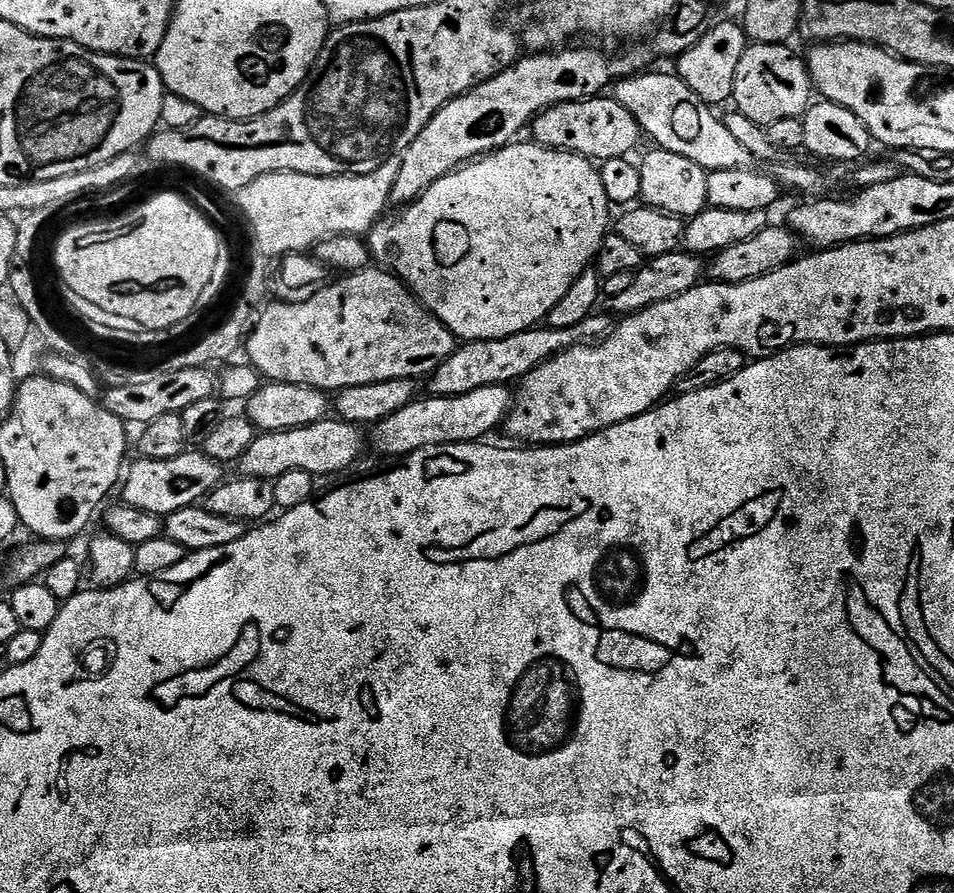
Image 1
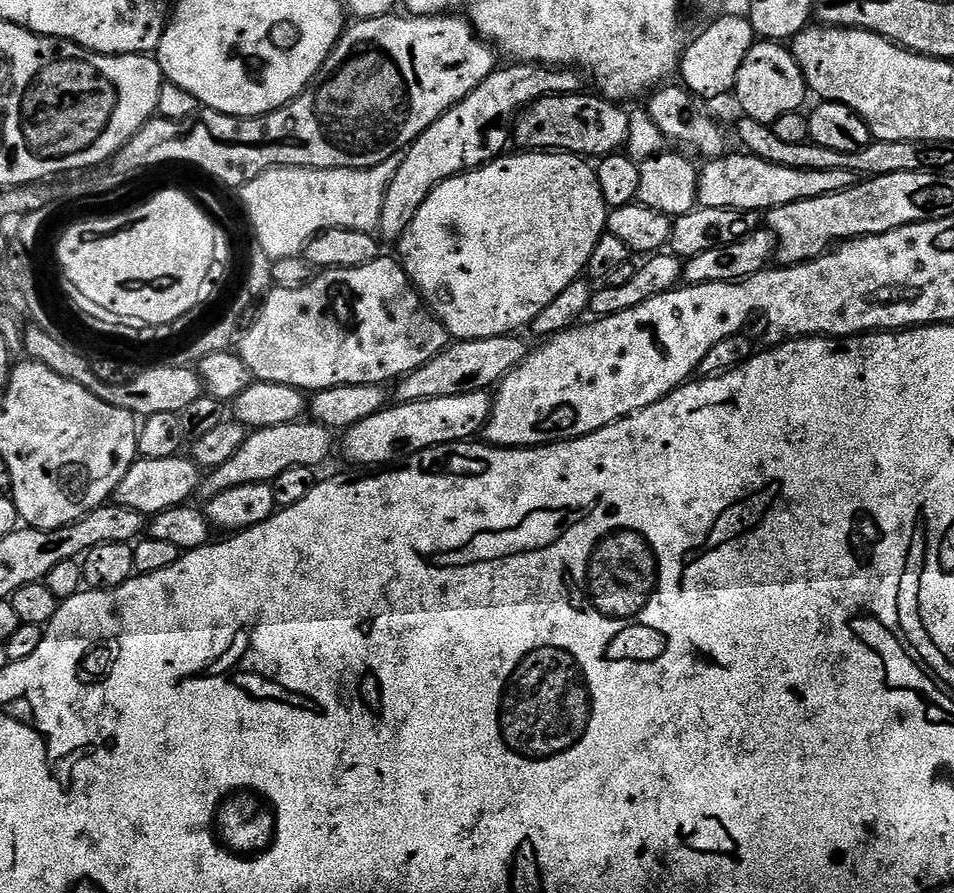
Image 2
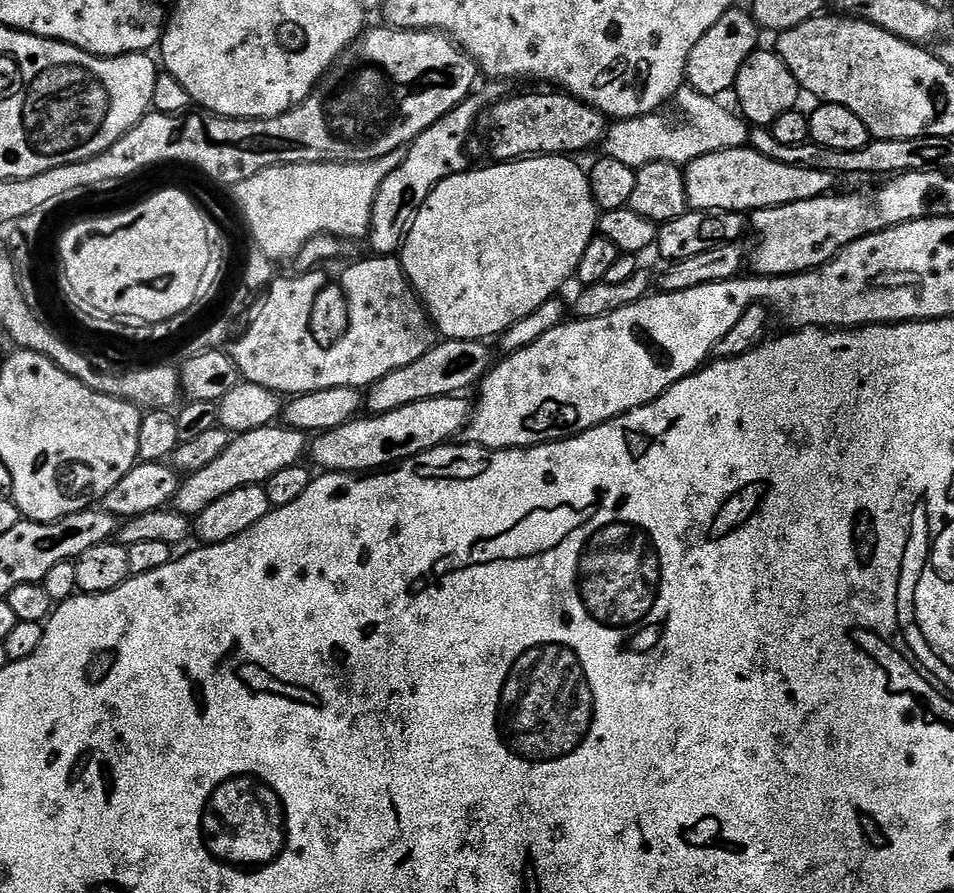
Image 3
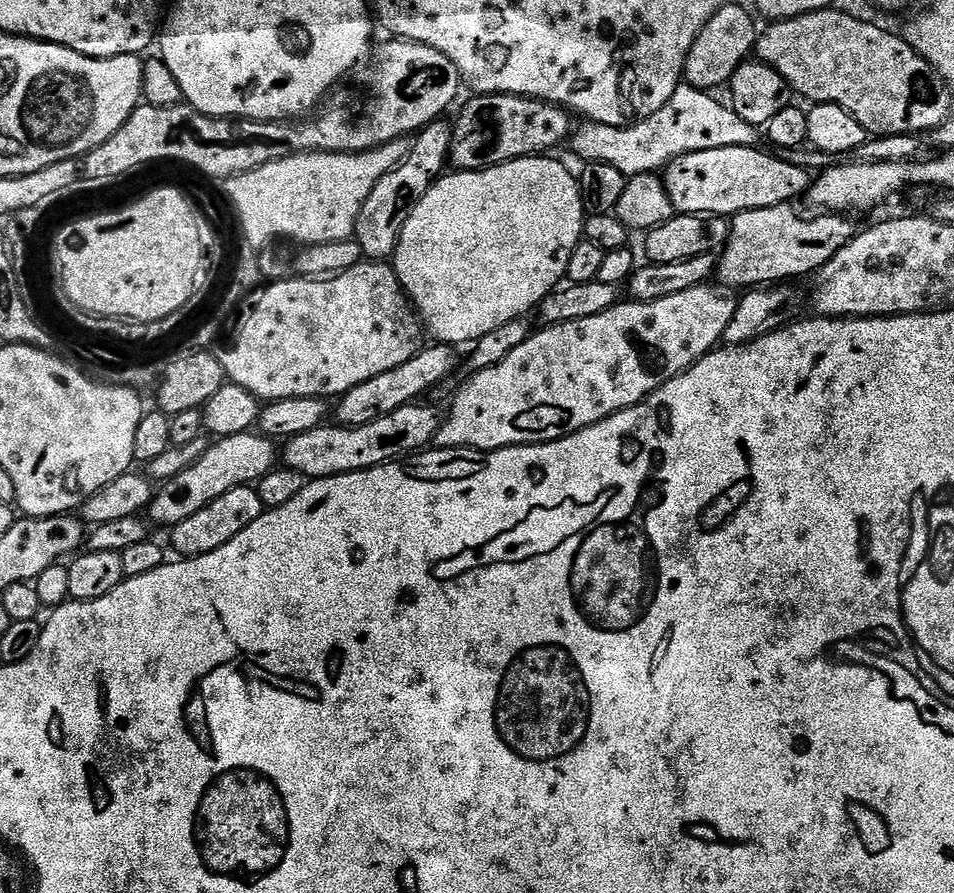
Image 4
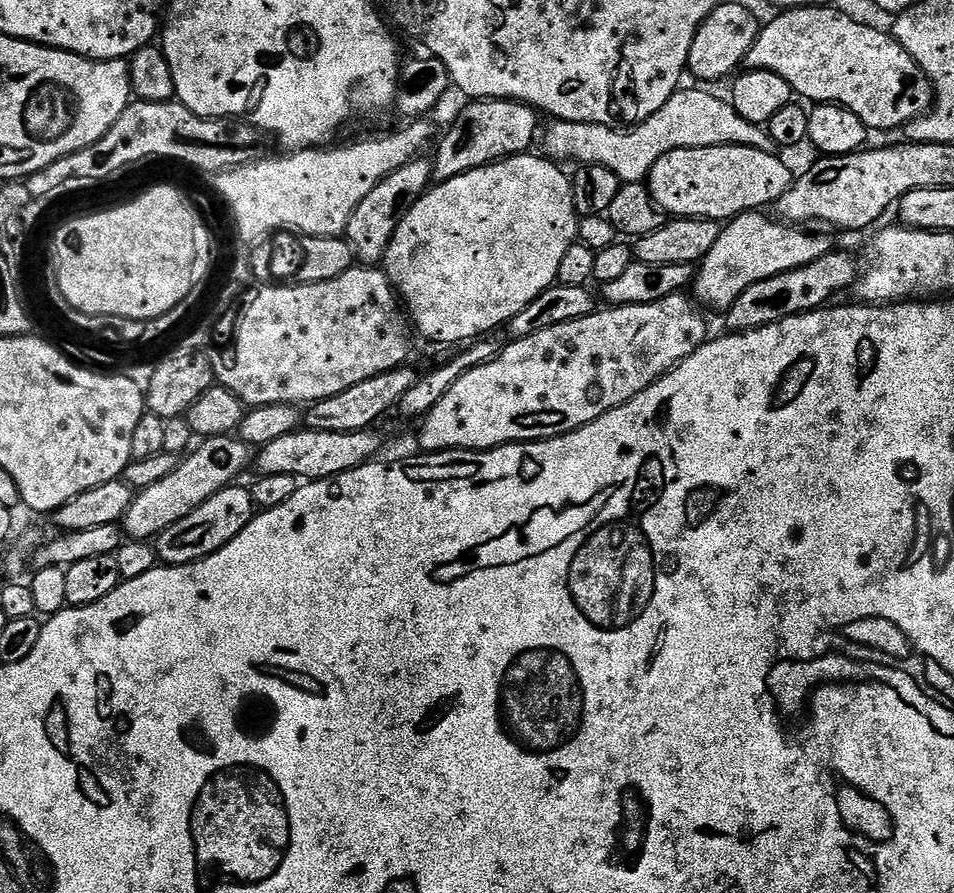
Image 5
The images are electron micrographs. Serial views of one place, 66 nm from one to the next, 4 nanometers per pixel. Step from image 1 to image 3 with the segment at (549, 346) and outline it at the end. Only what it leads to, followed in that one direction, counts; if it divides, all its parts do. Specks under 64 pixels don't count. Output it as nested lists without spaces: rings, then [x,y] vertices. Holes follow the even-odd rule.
[[[441,339],[418,362],[402,366],[402,370],[390,370],[386,378],[375,380],[366,392],[366,408],[373,416],[390,414],[410,402],[426,402],[426,398],[442,398],[467,393],[467,388],[475,389],[493,367],[492,352],[482,340]]]

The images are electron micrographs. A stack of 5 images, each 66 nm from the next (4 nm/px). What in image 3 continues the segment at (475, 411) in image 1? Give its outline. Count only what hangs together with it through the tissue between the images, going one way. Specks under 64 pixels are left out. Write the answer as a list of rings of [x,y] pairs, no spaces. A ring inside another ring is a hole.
[[[460,394],[454,396],[443,396],[442,398],[426,398],[426,402],[410,402],[410,406],[402,406],[398,410],[390,410],[390,414],[382,414],[381,416],[373,416],[371,414],[361,415],[359,418],[346,422],[334,430],[313,435],[310,440],[310,460],[312,456],[313,462],[316,463],[317,466],[320,467],[320,470],[323,470],[324,472],[351,472],[353,474],[367,474],[373,470],[383,470],[389,466],[395,466],[399,464],[401,460],[409,460],[411,456],[417,456],[423,452],[428,452],[431,448],[438,448],[441,444],[455,441],[468,425],[470,404],[469,401],[467,404],[464,399],[465,397]]]

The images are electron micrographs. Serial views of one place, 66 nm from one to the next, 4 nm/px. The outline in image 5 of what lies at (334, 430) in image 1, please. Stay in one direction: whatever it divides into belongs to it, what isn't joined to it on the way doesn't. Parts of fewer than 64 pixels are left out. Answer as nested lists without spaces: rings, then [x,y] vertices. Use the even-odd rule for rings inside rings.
[[[232,434],[207,437],[181,459],[174,474],[166,474],[166,478],[154,482],[154,486],[146,486],[133,495],[130,510],[126,510],[122,521],[125,533],[133,540],[151,541],[159,536],[162,530],[174,526],[174,522],[186,518],[186,514],[198,510],[198,506],[214,498],[214,494],[224,488],[233,487],[239,481],[236,479],[247,468],[250,468],[249,445],[242,443]]]

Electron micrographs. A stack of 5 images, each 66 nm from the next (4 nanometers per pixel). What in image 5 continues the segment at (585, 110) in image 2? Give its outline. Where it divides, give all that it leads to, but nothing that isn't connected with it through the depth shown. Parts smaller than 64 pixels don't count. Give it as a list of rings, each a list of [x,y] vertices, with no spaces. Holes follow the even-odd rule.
[[[472,100],[456,116],[456,121],[448,128],[448,133],[439,137],[435,145],[436,156],[431,157],[432,178],[436,184],[444,184],[450,178],[458,178],[470,170],[484,168],[498,160],[506,160],[510,156],[527,153],[532,143],[537,143],[538,133],[541,131],[541,113],[528,104],[519,104],[517,100]]]

